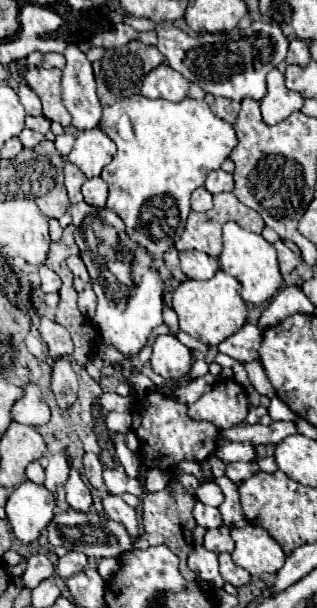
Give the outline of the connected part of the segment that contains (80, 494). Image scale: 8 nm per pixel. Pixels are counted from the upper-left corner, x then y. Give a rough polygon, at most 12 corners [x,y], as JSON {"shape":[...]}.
{"shape":[[69,460],[65,482],[71,508],[87,512],[91,494],[79,470]]}

